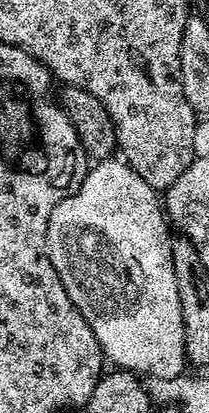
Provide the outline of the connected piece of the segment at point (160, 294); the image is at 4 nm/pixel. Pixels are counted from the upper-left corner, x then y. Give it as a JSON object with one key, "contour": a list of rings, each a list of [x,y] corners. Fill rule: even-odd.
{"contour":[[[116,157],[98,161],[80,189],[55,204],[45,229],[51,264],[67,296],[71,296],[83,320],[95,332],[102,355],[108,361],[110,358],[114,367],[149,378],[179,378],[187,369],[183,312],[179,308],[179,291],[175,289],[169,230],[171,226],[158,191],[152,190],[128,162]]]}

